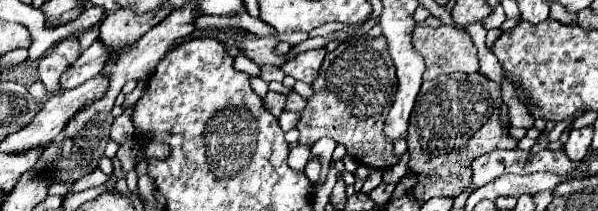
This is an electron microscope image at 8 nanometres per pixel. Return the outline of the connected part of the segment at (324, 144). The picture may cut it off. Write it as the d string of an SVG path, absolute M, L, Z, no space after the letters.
M329 138L319 139L311 148L310 158L318 158L321 163L321 172L316 187L319 188L325 182L331 164L332 153L336 148L336 142Z

